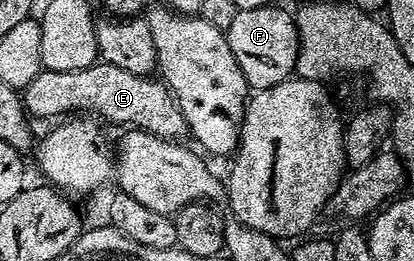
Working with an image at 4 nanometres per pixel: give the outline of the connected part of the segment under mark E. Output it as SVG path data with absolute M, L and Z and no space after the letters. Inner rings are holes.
M103 63L91 65L82 71L50 71L43 68L22 91L22 100L25 110L33 118L60 119L71 113L95 115L101 122L109 121L112 125L141 129L150 135L158 135L163 141L179 142L187 138L188 124L176 105L176 98L169 93L163 80L152 80L151 76L130 75L120 67Z

